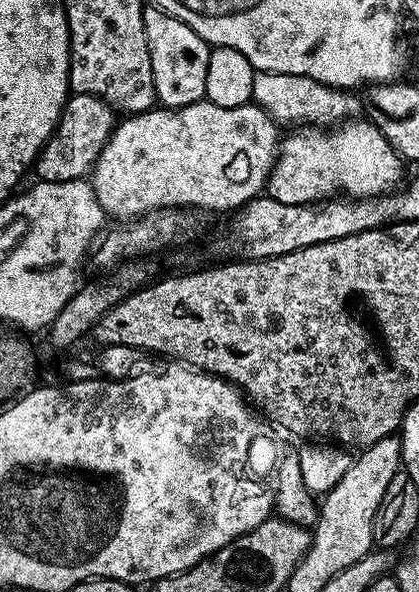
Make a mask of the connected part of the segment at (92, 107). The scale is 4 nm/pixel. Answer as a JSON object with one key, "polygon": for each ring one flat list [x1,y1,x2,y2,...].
{"polygon":[[69,94,60,112,60,120,52,130,50,138,44,142,34,164,35,178,41,183,54,181,74,181,83,179,98,161,112,129,118,122,117,112,108,103,103,103,93,95]]}

